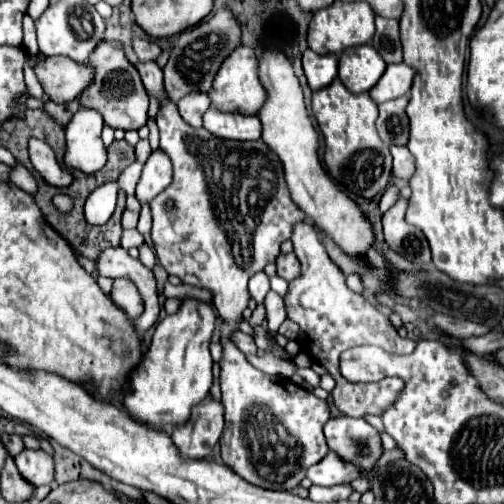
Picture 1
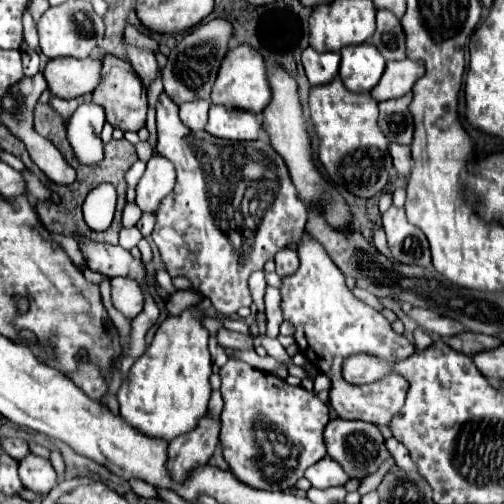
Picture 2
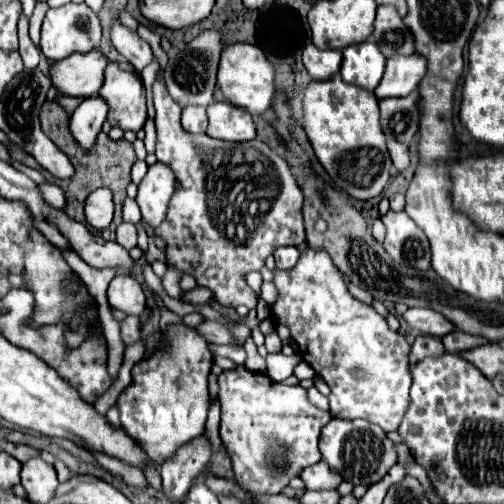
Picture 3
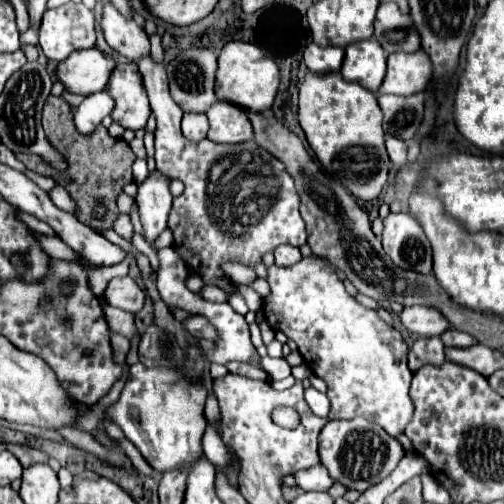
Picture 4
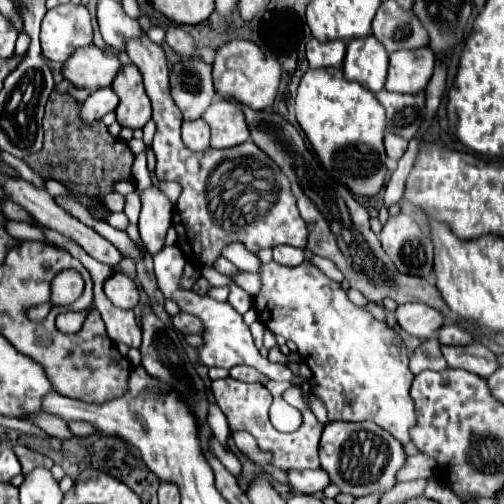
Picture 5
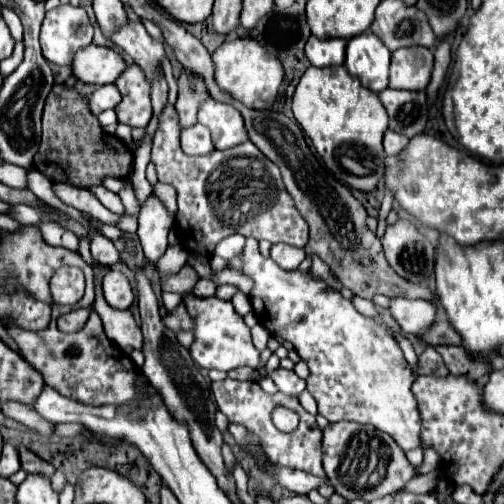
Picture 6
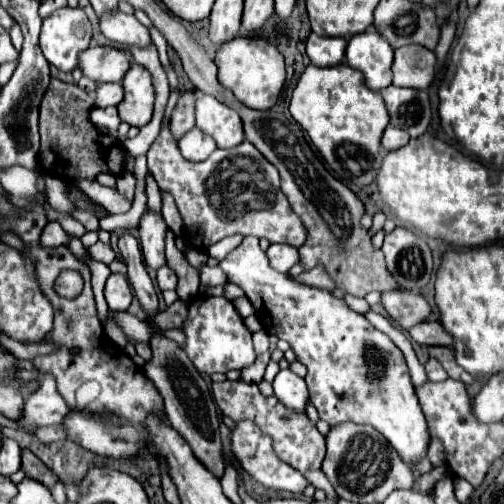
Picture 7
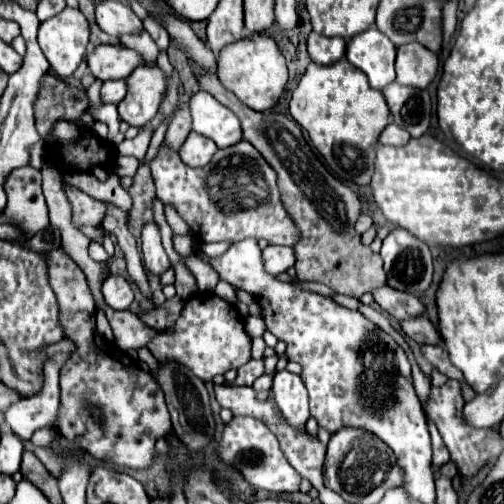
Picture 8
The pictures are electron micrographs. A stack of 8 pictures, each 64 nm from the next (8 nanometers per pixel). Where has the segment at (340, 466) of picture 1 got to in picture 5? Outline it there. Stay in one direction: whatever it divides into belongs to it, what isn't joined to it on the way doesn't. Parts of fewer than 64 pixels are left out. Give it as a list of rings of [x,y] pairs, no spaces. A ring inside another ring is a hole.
[[[316,468],[316,470],[290,470],[288,478],[290,478],[290,484],[294,486],[294,490],[300,492],[300,494],[322,492],[330,484],[330,476],[322,468]]]

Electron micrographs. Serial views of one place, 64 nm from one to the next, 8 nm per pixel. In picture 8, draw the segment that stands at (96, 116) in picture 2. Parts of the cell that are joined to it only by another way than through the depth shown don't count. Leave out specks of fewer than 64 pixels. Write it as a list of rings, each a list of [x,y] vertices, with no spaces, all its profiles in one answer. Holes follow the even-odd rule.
[[[108,80],[102,84],[102,90],[100,90],[102,104],[118,104],[124,96],[126,96],[124,80]]]

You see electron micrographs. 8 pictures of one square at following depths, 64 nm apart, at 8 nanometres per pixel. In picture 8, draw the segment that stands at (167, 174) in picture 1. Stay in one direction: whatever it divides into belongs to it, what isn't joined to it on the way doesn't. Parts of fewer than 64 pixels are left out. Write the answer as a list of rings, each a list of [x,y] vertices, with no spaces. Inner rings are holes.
[[[148,222],[142,228],[142,258],[146,270],[156,276],[160,276],[164,270],[170,268],[168,256],[160,242],[160,228],[156,222]]]

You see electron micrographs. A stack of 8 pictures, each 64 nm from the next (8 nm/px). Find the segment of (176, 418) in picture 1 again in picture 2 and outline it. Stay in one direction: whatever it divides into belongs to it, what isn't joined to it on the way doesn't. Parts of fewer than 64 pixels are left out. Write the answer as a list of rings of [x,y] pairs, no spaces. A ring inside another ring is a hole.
[[[188,306],[178,316],[168,316],[156,330],[148,350],[134,362],[128,372],[128,378],[122,386],[122,418],[136,430],[152,438],[162,438],[166,442],[174,440],[180,434],[186,434],[196,428],[198,420],[206,414],[210,400],[210,374],[212,358],[208,352],[208,330],[202,326],[204,312],[198,306]]]

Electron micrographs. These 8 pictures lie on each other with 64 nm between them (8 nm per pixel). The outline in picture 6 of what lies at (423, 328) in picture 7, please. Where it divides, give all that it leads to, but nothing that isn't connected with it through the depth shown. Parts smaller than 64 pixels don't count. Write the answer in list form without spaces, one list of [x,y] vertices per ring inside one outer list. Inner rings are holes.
[[[440,316],[438,322],[426,330],[424,336],[420,336],[426,340],[426,344],[438,346],[438,344],[460,344],[460,336],[456,336],[456,330],[452,328],[452,324],[448,324],[446,316]]]

